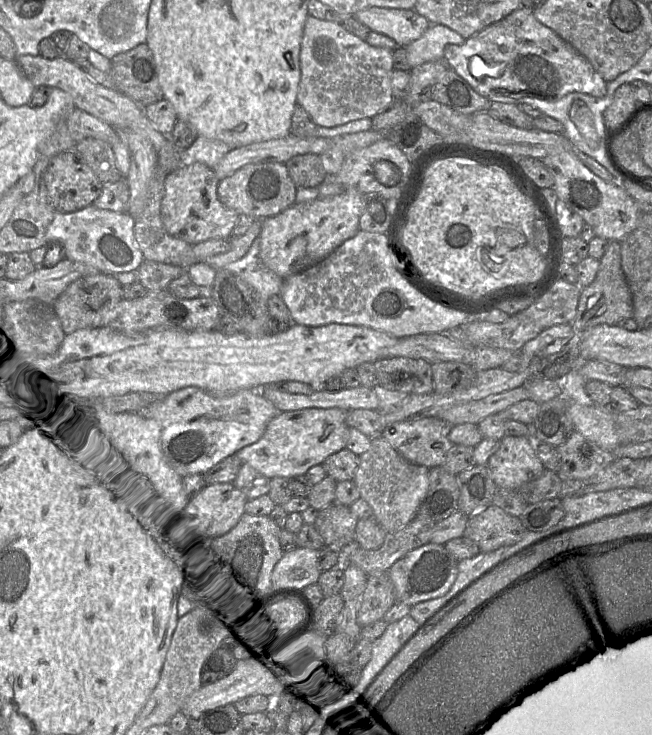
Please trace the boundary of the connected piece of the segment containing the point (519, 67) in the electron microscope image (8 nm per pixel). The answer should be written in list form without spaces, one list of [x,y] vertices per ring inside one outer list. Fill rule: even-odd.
[[[521,7],[516,11],[512,12],[504,19],[497,23],[494,23],[474,36],[466,39],[461,45],[448,45],[445,50],[444,60],[446,61],[449,68],[454,70],[460,77],[462,77],[479,95],[487,98],[490,102],[502,102],[516,104],[519,99],[522,98],[538,98],[548,101],[557,101],[565,95],[572,92],[579,92],[587,94],[596,98],[601,98],[606,95],[607,82],[600,76],[600,74],[593,68],[589,61],[577,52],[572,46],[561,39],[554,31],[541,24],[534,16],[533,9]]]

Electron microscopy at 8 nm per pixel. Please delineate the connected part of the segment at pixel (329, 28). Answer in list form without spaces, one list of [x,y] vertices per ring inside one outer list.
[[[311,15],[306,19],[300,49],[301,79],[297,104],[302,106],[317,126],[333,128],[363,118],[373,118],[394,101],[391,78],[393,51],[369,45],[349,33],[341,24],[320,20]]]

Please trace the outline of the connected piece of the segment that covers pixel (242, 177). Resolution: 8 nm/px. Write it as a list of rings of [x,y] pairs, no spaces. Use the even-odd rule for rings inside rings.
[[[264,162],[248,164],[231,176],[219,181],[218,199],[227,208],[239,215],[254,219],[265,219],[275,216],[295,203],[297,186],[291,179],[283,163]]]

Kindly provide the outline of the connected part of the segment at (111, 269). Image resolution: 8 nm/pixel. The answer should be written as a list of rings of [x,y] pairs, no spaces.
[[[94,205],[71,213],[55,212],[46,230],[46,240],[48,244],[61,244],[66,259],[90,265],[103,274],[136,271],[144,261],[134,237],[134,219],[128,213],[101,210]]]

